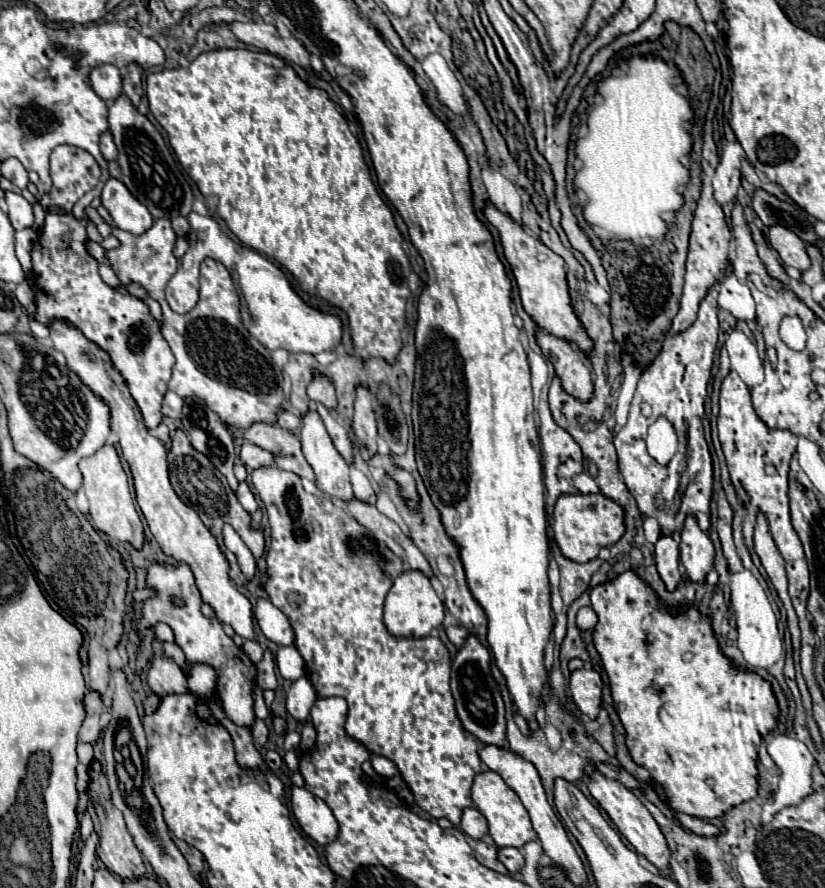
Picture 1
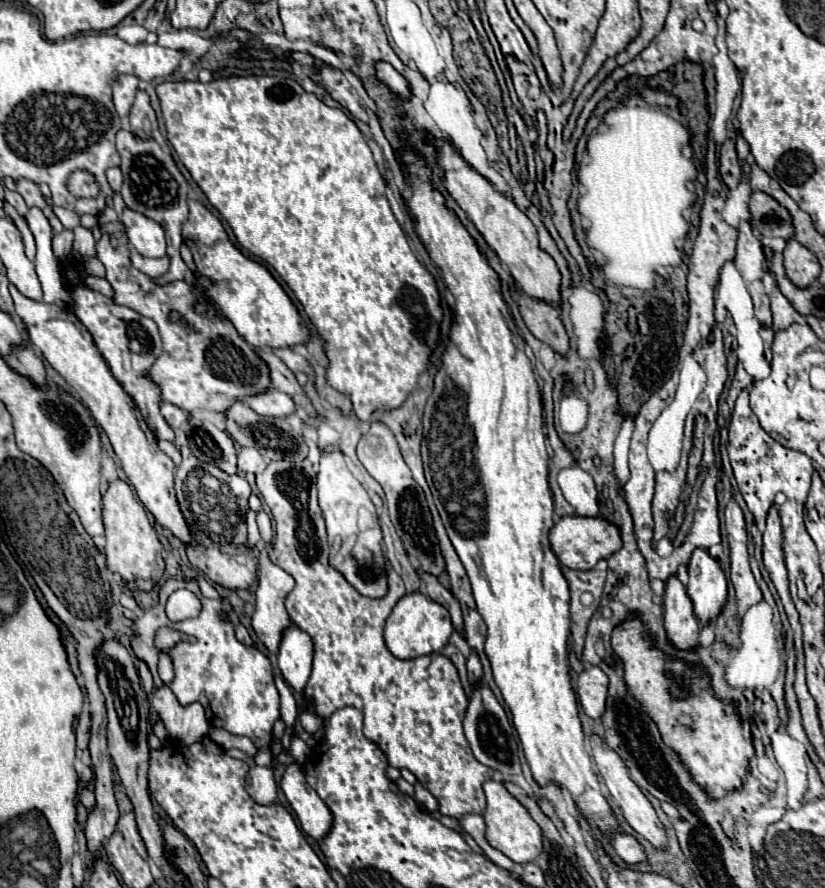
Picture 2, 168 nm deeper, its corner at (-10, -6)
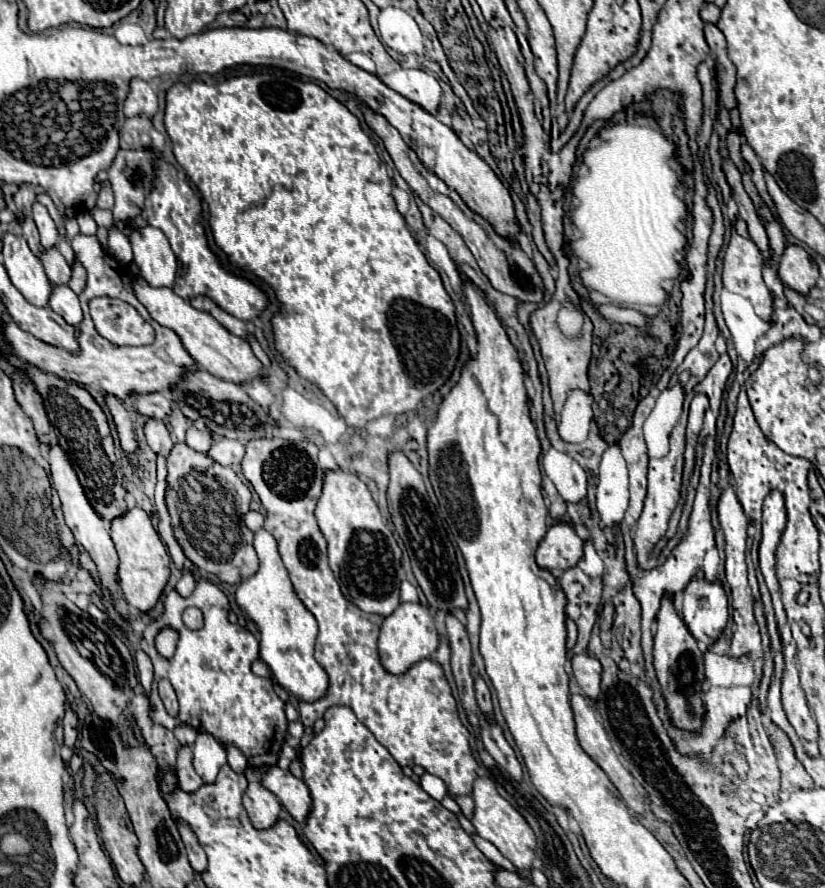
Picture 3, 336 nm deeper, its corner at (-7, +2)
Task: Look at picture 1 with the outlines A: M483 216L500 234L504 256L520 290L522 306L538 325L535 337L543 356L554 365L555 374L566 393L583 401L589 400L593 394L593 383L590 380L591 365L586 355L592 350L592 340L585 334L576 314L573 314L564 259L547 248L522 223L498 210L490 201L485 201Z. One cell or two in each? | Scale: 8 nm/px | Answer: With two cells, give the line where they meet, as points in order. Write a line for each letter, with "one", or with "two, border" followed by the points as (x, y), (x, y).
A: two, border (538, 327), (542, 326), (546, 330), (566, 338), (585, 356)

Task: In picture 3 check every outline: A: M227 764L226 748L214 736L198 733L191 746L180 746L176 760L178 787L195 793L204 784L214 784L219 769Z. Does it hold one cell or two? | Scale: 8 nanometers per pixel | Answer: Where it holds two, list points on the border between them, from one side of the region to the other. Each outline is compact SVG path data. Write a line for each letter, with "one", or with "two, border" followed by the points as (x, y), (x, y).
A: two, border (192, 747), (192, 767), (204, 783)

